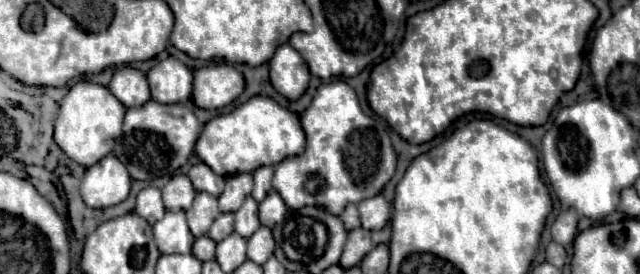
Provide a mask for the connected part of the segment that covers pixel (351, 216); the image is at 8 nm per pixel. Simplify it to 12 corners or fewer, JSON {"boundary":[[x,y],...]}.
{"boundary":[[346,205],[340,213],[346,229],[360,227],[358,207]]}

